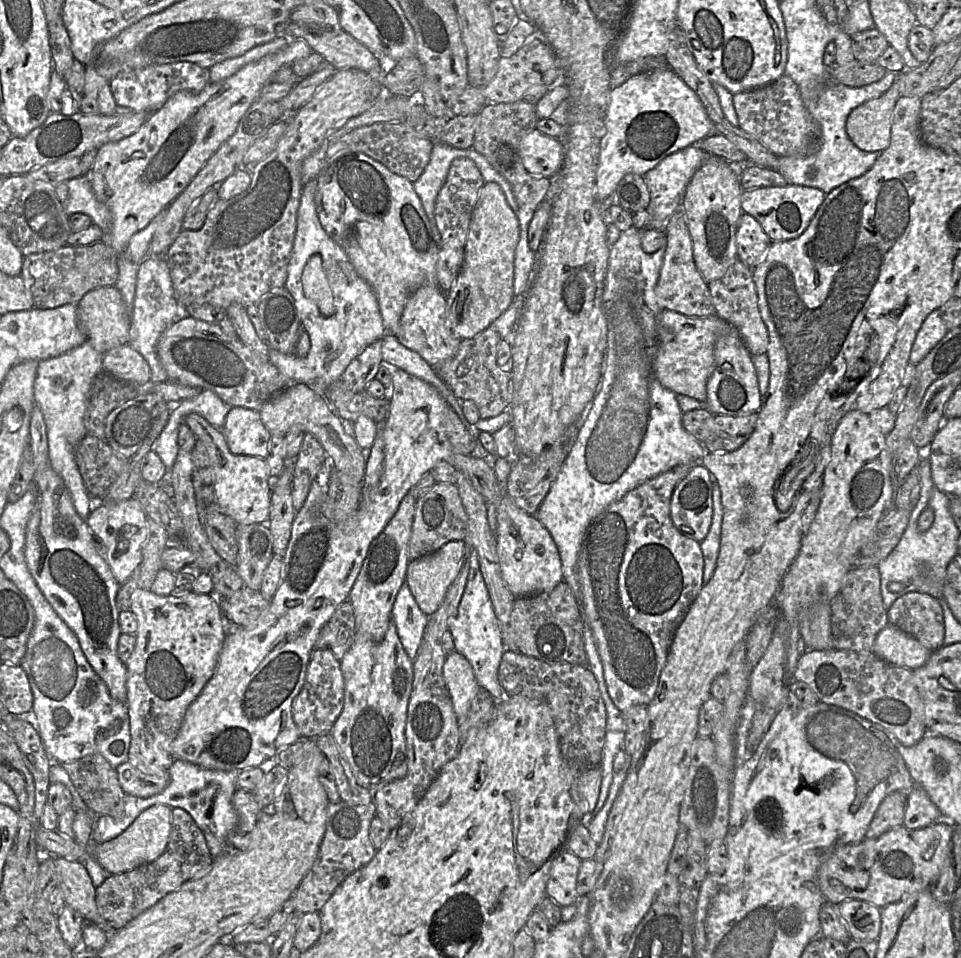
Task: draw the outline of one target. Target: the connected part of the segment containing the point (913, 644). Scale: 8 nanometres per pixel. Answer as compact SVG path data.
M888 624L876 636L872 652L893 665L915 670L927 662L932 651L898 627Z

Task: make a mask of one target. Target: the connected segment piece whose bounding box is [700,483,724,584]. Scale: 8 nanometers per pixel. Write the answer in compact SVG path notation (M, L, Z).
M714 483L712 490L713 516L707 536L700 542L704 557L703 582L708 583L713 576L720 549L723 505L719 486Z

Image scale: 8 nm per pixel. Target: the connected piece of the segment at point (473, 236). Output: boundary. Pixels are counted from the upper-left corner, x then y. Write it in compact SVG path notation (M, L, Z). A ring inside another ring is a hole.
M485 182L472 212L461 270L449 293L446 294L448 326L458 338L470 338L482 332L511 306L515 297L514 260L519 239L517 214L509 206L500 186L495 182Z

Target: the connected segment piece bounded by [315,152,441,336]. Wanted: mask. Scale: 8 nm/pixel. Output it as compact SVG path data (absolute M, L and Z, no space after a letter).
M361 152L329 157L316 178L315 204L320 223L327 234L347 253L357 274L375 293L388 333L399 334L400 319L410 294L425 283L435 283L441 236L423 208L413 183L390 171L381 162Z

